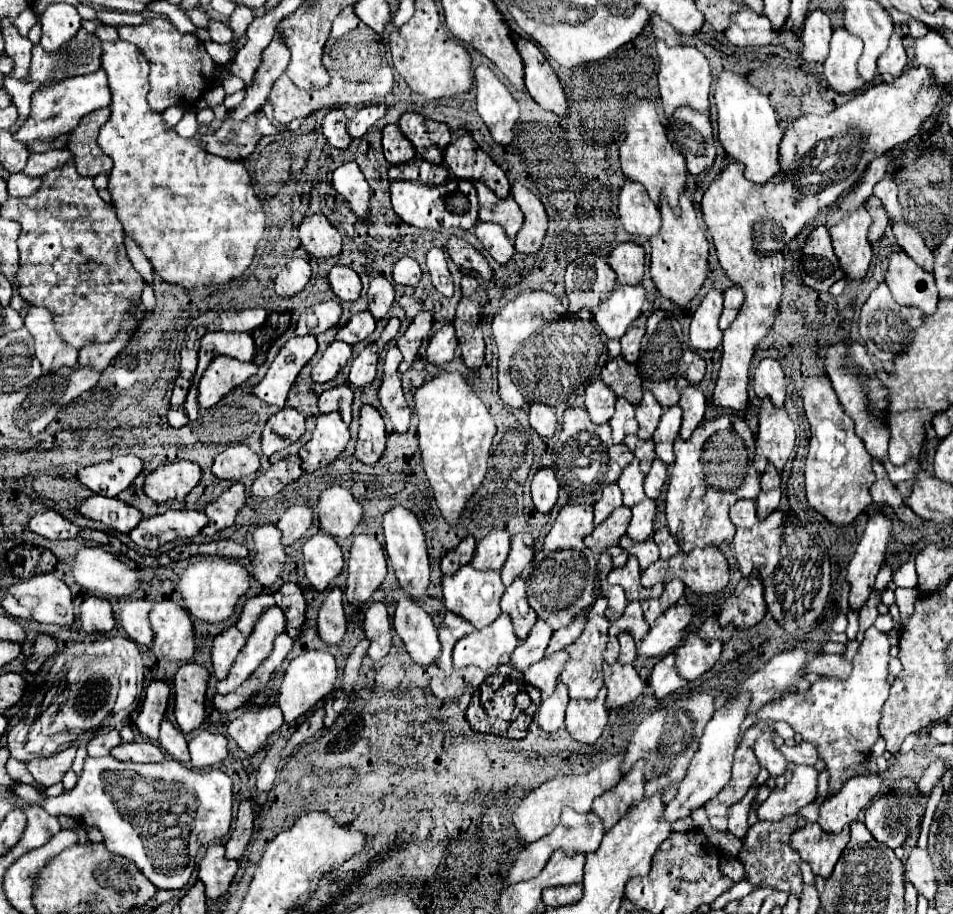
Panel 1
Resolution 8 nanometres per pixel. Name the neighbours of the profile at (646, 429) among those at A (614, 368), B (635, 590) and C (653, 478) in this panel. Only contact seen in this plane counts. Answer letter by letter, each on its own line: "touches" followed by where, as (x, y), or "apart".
A: touches (641, 398)
B: apart
C: apart

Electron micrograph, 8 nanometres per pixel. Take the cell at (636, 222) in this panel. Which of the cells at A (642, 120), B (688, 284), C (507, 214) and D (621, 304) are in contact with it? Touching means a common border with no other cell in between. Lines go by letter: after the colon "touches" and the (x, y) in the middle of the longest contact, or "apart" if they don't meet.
A: touches (644, 190)
B: touches (660, 226)
C: apart
D: apart

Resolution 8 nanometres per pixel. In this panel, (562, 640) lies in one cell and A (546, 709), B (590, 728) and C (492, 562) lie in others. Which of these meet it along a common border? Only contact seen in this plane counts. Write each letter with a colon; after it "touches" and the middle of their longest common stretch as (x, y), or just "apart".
A: apart
B: apart
C: apart

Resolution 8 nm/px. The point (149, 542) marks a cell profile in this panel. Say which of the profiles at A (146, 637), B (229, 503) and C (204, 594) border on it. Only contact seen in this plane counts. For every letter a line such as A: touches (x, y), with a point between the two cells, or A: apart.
A: apart
B: touches (208, 524)
C: apart

